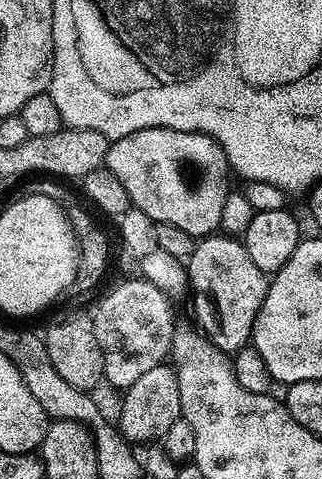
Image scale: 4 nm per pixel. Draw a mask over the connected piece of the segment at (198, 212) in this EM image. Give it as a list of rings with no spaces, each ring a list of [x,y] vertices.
[[[147,128],[111,141],[108,145],[107,168],[126,186],[131,207],[142,210],[157,224],[176,226],[194,238],[211,236],[220,228],[222,205],[230,191],[228,155],[214,138],[201,132],[183,132],[173,128]]]

